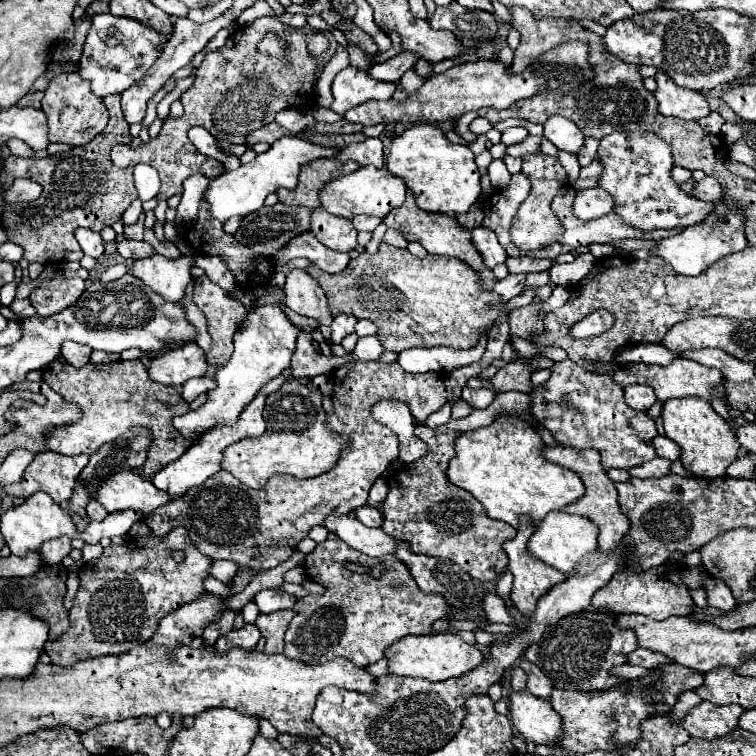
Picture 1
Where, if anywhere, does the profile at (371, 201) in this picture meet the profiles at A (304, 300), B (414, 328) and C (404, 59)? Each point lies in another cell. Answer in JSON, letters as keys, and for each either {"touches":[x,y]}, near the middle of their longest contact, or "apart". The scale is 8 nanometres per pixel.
{"A":"apart","B":"apart","C":"apart"}

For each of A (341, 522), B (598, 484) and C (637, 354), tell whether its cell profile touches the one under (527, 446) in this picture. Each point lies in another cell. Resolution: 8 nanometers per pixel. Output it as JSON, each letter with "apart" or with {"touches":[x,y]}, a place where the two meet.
{"A":"apart","B":{"touches":[566,468]},"C":"apart"}

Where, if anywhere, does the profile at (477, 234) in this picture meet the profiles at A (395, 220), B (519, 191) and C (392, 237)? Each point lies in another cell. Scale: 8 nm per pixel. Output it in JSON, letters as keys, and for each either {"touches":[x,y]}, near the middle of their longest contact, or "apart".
{"A":{"touches":[478,252]},"B":{"touches":[497,239]},"C":"apart"}

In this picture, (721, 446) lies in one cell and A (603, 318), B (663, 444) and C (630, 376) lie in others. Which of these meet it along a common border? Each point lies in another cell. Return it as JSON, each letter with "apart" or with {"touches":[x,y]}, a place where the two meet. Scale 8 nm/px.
{"A":"apart","B":{"touches":[676,444]},"C":{"touches":[688,396]}}

